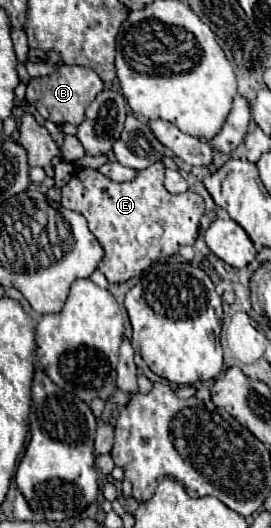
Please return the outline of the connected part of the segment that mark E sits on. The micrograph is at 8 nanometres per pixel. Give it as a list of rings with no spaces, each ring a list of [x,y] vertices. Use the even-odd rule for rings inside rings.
[[[158,161],[138,171],[136,177],[126,183],[106,181],[106,177],[94,169],[80,169],[62,187],[62,207],[84,215],[92,235],[102,245],[104,257],[98,263],[98,271],[102,271],[110,283],[128,281],[152,263],[178,253],[180,245],[192,245],[196,241],[204,213],[202,197],[190,189],[182,195],[172,195],[164,189],[162,181],[164,165]]]

